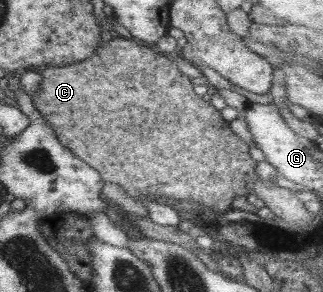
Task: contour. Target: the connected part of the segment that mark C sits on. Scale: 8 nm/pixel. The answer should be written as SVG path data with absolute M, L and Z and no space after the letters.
M106 38L92 53L91 57L67 66L47 67L41 74L40 87L31 98L35 109L42 115L41 119L45 119L45 123L53 129L59 143L75 157L89 164L100 175L103 183L109 182L113 185L119 185L133 199L140 200L143 196L153 196L165 202L187 200L188 202L203 204L220 214L231 208L231 200L237 195L249 195L250 191L246 189L247 182L259 180L256 174L257 162L249 156L248 145L230 130L229 123L220 117L218 109L215 109L209 102L204 101L201 96L191 90L190 79L179 72L176 64L156 49L137 45L133 39Z

